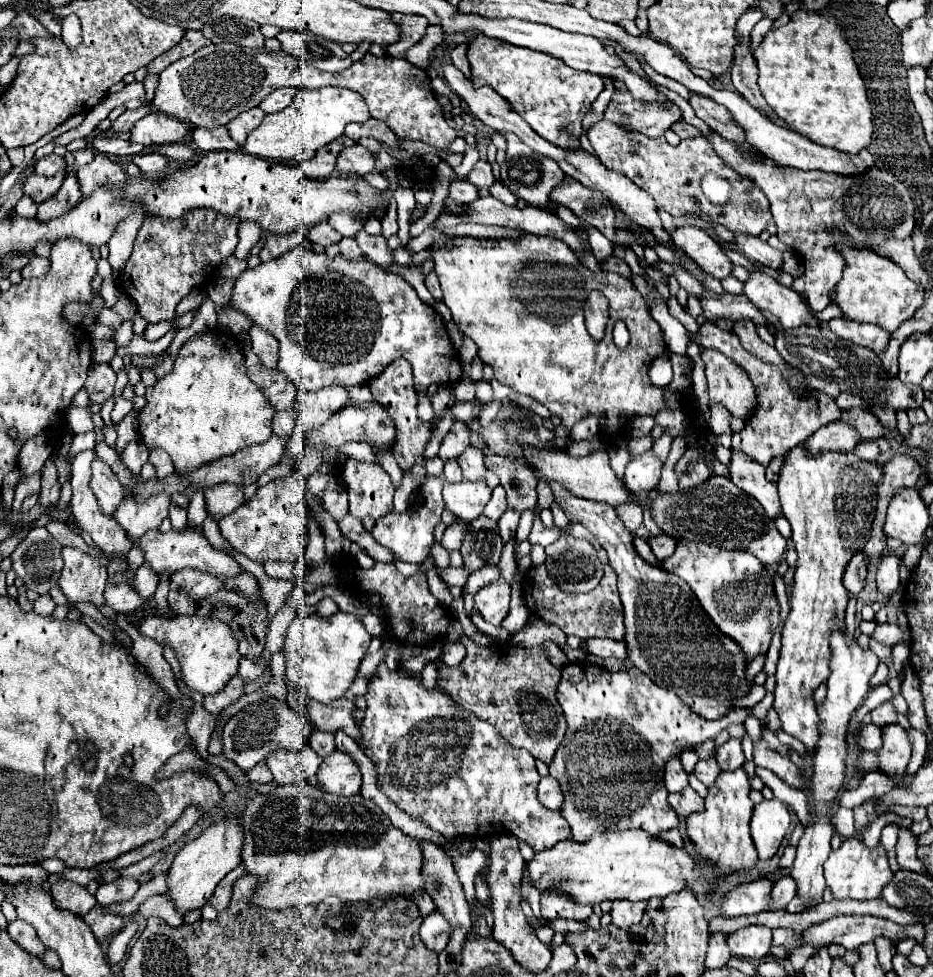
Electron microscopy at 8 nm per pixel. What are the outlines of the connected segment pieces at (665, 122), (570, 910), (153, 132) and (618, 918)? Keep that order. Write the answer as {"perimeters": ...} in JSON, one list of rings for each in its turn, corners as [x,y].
{"perimeters":[[[[648,103],[634,109],[634,131],[644,133],[646,137],[660,137],[674,123],[680,123],[682,111],[672,103]]],[[[542,895],[542,915],[546,919],[574,919],[584,921],[592,915],[592,909],[578,907],[570,903],[570,899],[562,899],[562,895]]],[[[150,113],[134,123],[130,129],[130,143],[140,143],[144,147],[150,145],[168,145],[184,141],[190,133],[188,123],[178,119],[170,119],[162,113]]],[[[614,901],[612,903],[612,923],[616,927],[630,927],[630,925],[636,925],[640,923],[642,915],[644,915],[644,909],[646,909],[646,901],[640,901],[640,903],[630,903],[630,901]]]]}

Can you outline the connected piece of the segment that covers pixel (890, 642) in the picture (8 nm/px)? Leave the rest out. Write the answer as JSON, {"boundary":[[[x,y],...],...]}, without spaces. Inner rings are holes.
{"boundary":[[[886,623],[886,625],[876,627],[874,639],[888,645],[888,647],[894,647],[898,643],[908,643],[910,641],[910,631],[902,629],[898,623]]]}

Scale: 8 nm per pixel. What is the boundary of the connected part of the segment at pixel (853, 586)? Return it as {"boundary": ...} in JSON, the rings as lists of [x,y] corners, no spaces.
{"boundary":[[[858,551],[848,567],[846,567],[846,573],[844,573],[844,587],[852,593],[860,593],[862,587],[864,587],[864,581],[866,581],[866,567],[868,561],[866,561],[866,553],[864,551]]]}

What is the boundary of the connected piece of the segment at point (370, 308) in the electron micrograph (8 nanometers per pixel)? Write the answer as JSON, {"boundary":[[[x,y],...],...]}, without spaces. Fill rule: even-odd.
{"boundary":[[[296,247],[286,255],[246,269],[236,277],[230,307],[246,313],[256,325],[272,333],[278,343],[278,371],[292,381],[298,391],[318,391],[330,385],[368,385],[394,359],[406,359],[414,369],[414,385],[418,393],[426,393],[432,383],[452,383],[452,365],[458,363],[458,381],[462,377],[462,361],[442,325],[442,317],[422,303],[410,283],[400,275],[384,271],[368,259],[350,261],[342,255],[328,261],[326,253],[316,255],[312,249]]]}

